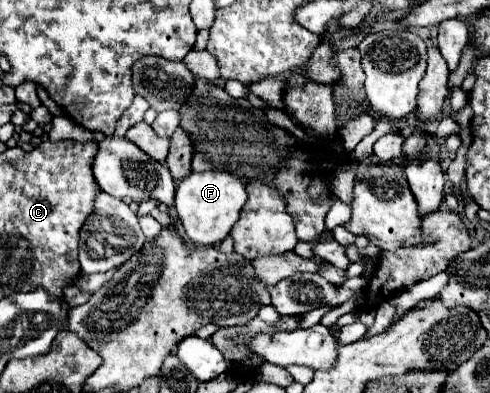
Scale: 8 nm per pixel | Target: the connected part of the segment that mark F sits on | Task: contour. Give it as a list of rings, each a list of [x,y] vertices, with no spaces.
[[[225,171],[191,173],[179,183],[175,191],[175,209],[185,229],[185,235],[191,243],[203,245],[203,247],[217,245],[229,235],[231,227],[239,219],[239,211],[245,205],[245,201],[247,201],[245,181],[235,179]]]

